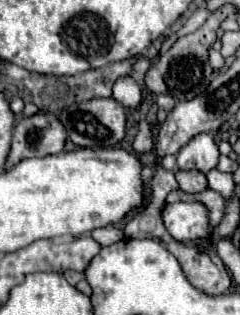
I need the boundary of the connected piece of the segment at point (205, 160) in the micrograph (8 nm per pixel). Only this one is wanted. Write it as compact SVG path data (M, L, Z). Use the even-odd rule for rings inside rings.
M211 134L195 136L181 152L177 154L177 168L179 170L195 170L195 172L209 172L219 162L219 148Z

